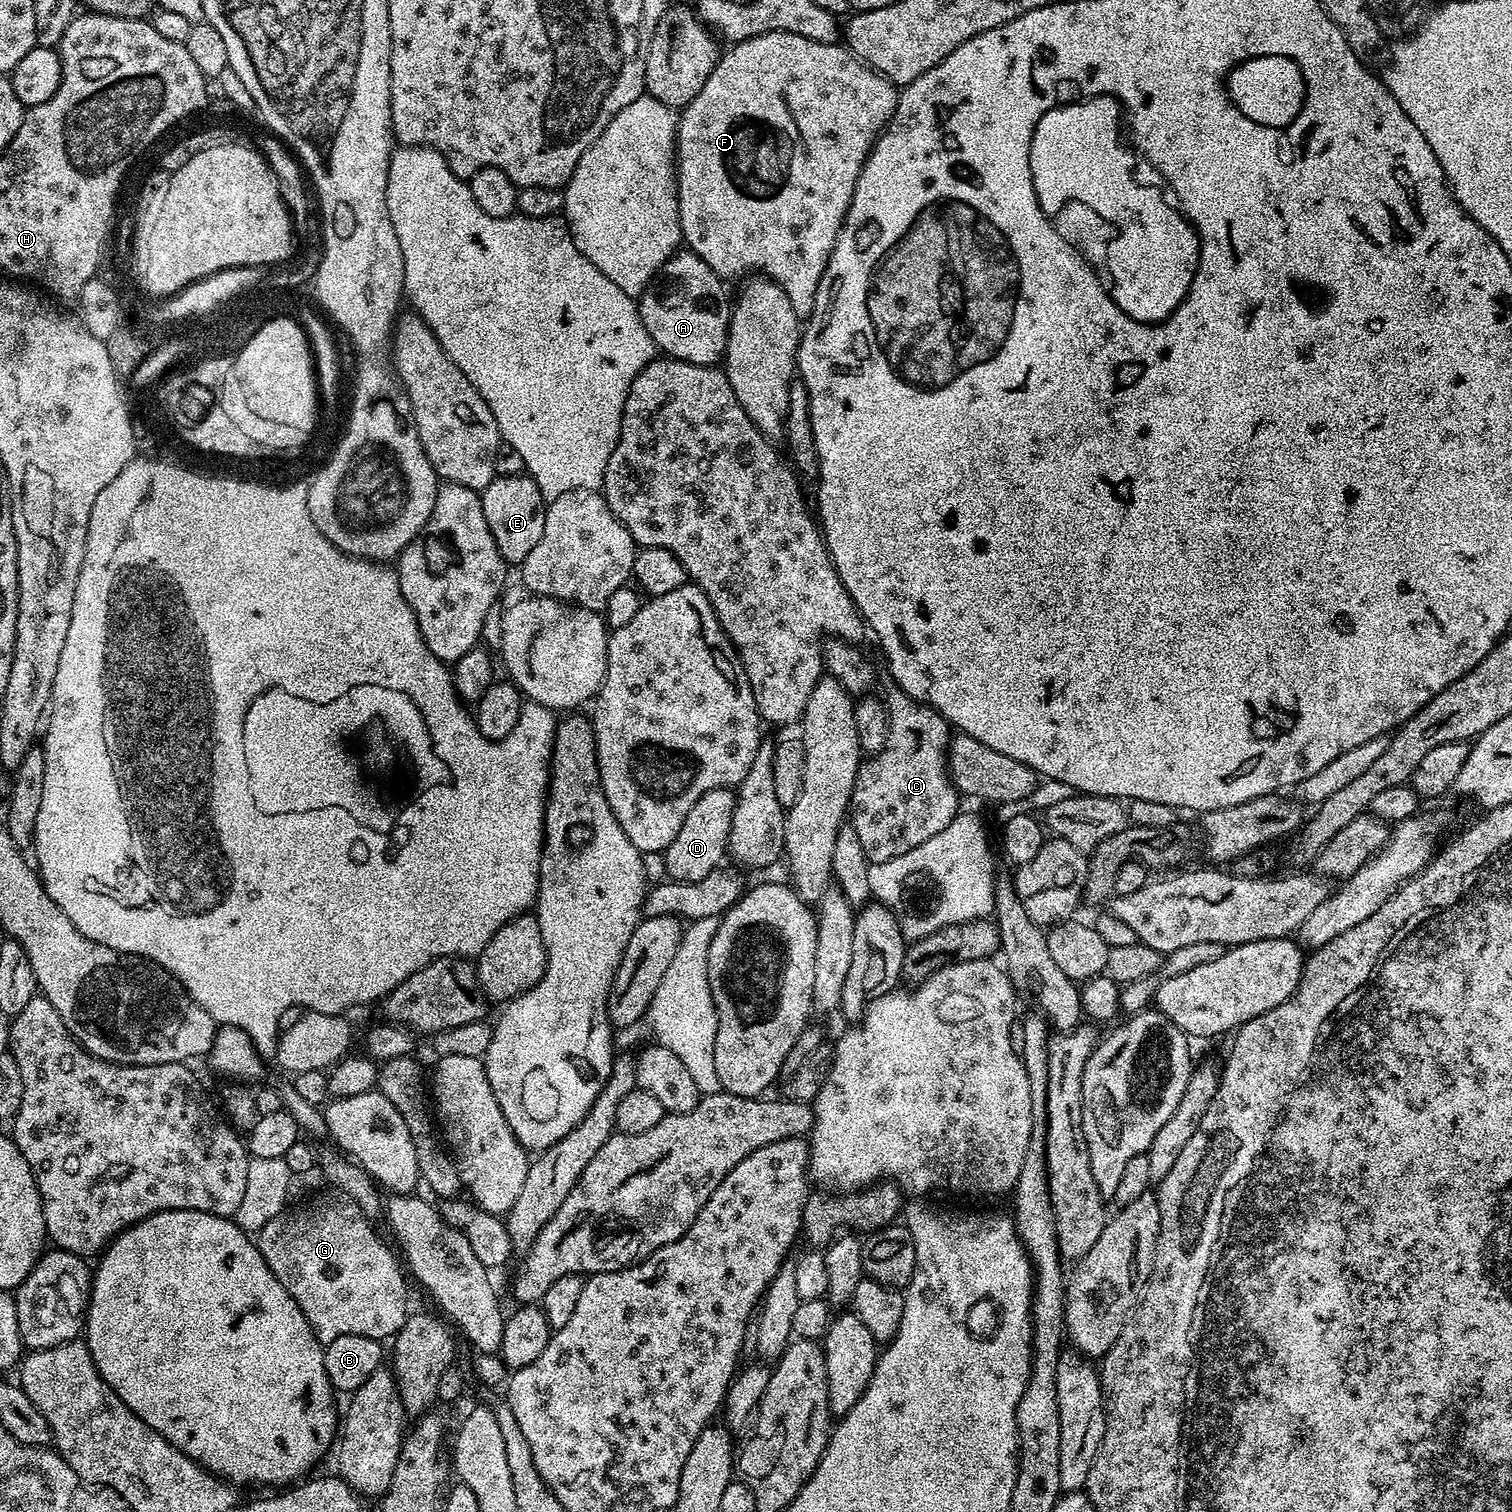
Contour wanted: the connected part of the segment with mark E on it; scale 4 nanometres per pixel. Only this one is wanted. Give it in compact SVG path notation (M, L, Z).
M527 474L497 476L490 486L482 489L480 501L482 514L486 514L486 526L490 526L490 534L494 534L494 542L504 561L513 566L523 564L526 554L538 546L538 538L542 538L542 526L546 526L546 501L536 481Z

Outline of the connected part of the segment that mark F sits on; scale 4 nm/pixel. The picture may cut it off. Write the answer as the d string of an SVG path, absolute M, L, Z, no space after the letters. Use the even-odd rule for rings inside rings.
M767 32L749 40L737 40L732 48L723 53L720 61L714 66L710 78L706 78L706 86L694 94L694 98L679 113L676 126L676 189L678 190L678 218L680 219L680 235L687 251L698 254L714 274L718 274L725 282L739 281L741 278L759 274L772 280L782 290L786 290L786 298L790 298L790 306L801 318L812 315L816 287L826 270L826 262L834 250L836 235L844 221L846 210L854 198L854 186L858 182L858 174L866 162L866 158L876 145L876 139L890 122L896 109L898 99L897 85L891 84L886 77L857 60L847 47L839 43L823 44L810 38L802 38L789 32Z

